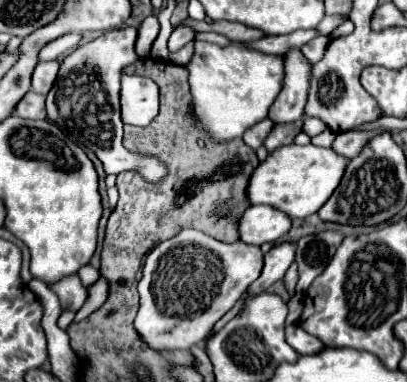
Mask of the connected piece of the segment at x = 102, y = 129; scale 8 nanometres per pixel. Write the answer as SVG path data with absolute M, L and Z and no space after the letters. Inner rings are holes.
M119 27L103 33L101 37L89 41L87 45L69 53L59 69L59 77L47 95L47 119L57 123L75 141L91 149L105 167L105 173L119 175L121 171L137 169L147 181L159 181L167 169L153 157L143 157L127 151L121 143L123 121L121 121L121 73L127 65L135 63L139 57L135 53L137 29ZM105 95L105 99L101 99Z

